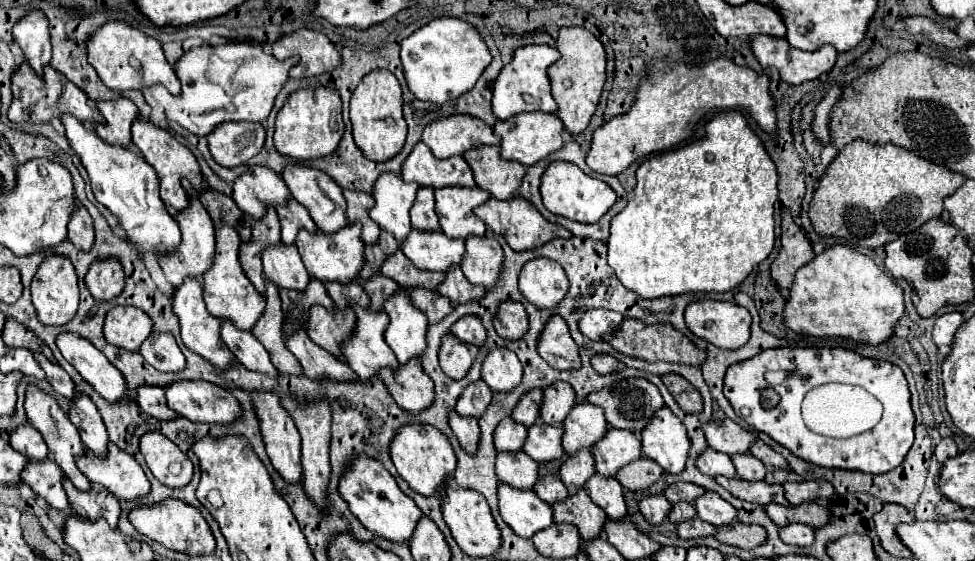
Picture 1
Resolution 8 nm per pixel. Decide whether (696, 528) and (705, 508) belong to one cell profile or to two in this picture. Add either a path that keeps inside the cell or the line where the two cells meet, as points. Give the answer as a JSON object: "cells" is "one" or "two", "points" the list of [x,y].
{"cells":"two","points":[[696,517],[698,517],[698,519],[701,519],[702,521],[707,521],[708,523],[711,523],[712,525],[714,525],[714,527],[717,528]]}

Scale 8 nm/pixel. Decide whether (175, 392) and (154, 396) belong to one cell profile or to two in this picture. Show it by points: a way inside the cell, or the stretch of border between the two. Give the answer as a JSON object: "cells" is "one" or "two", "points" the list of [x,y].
{"cells":"two","points":[[164,388],[166,405],[168,405],[168,407],[173,412],[176,412],[177,416]]}

